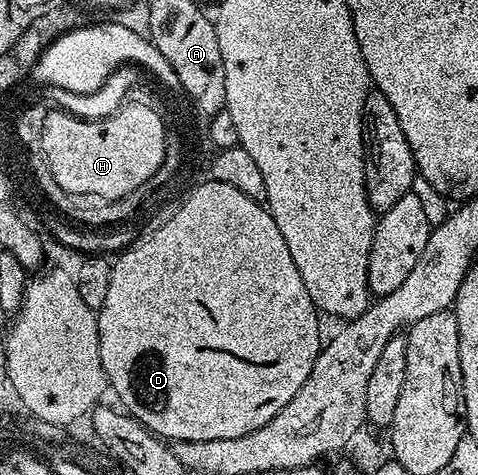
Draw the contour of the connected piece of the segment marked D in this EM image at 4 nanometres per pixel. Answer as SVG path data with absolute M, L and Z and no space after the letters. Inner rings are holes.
M205 179L150 237L143 238L138 245L130 244L116 260L112 262L107 300L101 309L96 310L99 355L108 388L117 392L124 412L130 413L140 425L146 425L157 437L172 443L199 439L239 439L239 435L251 435L251 431L259 431L263 423L271 423L271 419L275 419L275 415L279 415L279 411L283 411L283 407L295 399L295 391L307 383L311 367L315 367L315 359L321 353L322 318L311 303L311 295L307 295L307 287L303 287L303 275L299 275L299 267L295 267L295 259L291 259L291 251L287 251L283 235L279 235L275 219L258 198L243 195L243 191L238 191L236 187L227 187L227 183Z

